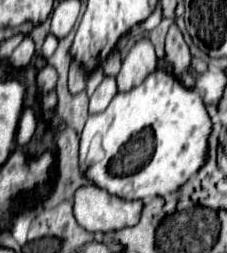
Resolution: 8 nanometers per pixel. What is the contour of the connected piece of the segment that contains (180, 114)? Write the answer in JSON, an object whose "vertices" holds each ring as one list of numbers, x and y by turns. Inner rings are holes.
{"vertices":[[157,69,139,87,127,93,117,93,103,113,89,115,81,131,79,165,95,185,109,191,111,195,123,199,147,199,165,195,181,187,205,163,209,133,211,119,201,97,195,91,185,89,171,73]]}

